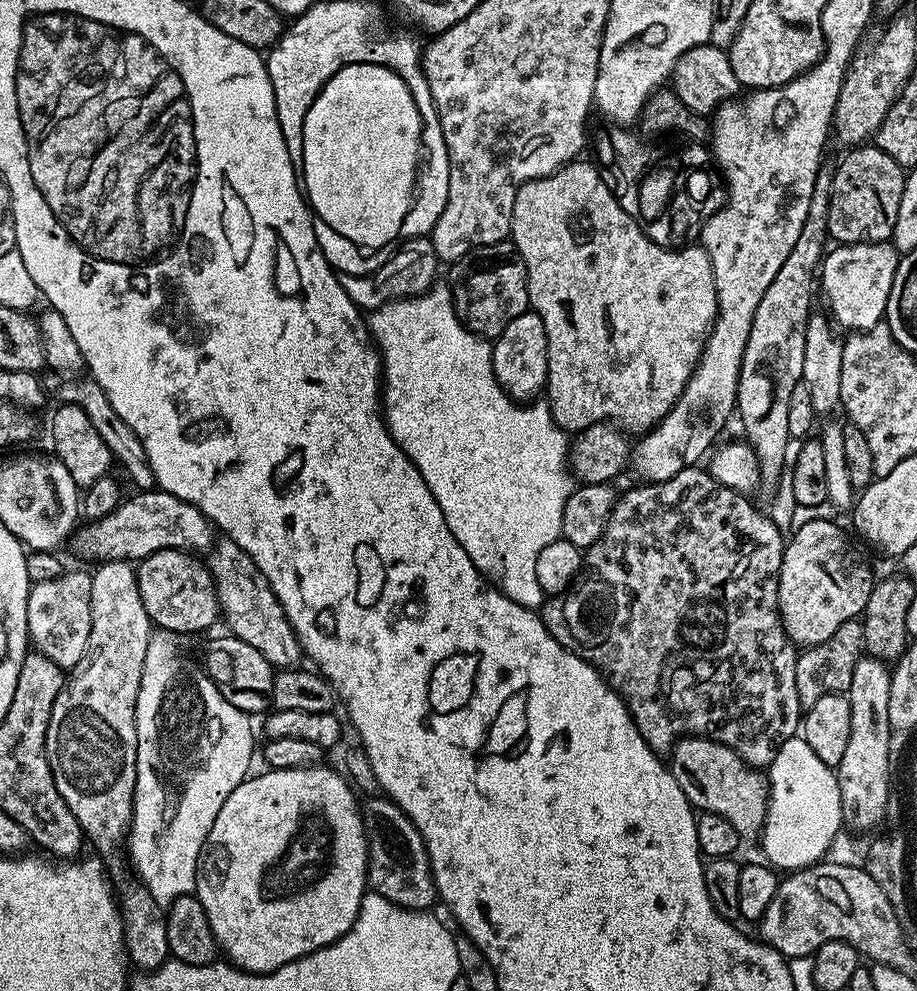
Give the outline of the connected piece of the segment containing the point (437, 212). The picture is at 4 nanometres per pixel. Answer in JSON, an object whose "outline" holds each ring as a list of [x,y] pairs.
{"outline":[[[384,28],[376,32],[380,40],[372,40],[368,48],[372,51],[371,63],[376,68],[386,66],[410,86],[410,94],[414,98],[414,106],[418,106],[418,114],[422,118],[422,134],[420,135],[420,147],[422,149],[422,163],[416,174],[416,190],[412,197],[412,205],[402,218],[402,230],[400,236],[405,241],[413,240],[419,236],[431,237],[438,218],[442,218],[442,210],[446,210],[446,202],[450,194],[450,158],[446,154],[446,142],[442,138],[442,126],[434,106],[434,98],[430,94],[430,86],[424,77],[422,63],[422,48],[415,44],[408,36],[388,36]]]}

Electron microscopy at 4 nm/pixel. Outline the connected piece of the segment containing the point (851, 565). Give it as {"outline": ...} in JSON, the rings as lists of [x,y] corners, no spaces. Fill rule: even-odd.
{"outline":[[[808,520],[791,533],[790,539],[784,545],[782,570],[778,578],[778,602],[780,603],[780,621],[784,623],[784,632],[792,639],[793,644],[801,649],[813,648],[842,622],[857,619],[863,613],[866,602],[870,602],[870,590],[874,583],[874,575],[868,569],[868,564],[848,545],[844,532],[832,520]]]}

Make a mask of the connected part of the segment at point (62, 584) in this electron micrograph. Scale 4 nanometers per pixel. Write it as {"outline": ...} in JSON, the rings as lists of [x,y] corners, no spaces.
{"outline":[[[64,570],[58,578],[32,584],[28,590],[26,622],[31,647],[65,670],[75,668],[82,654],[86,654],[86,642],[90,638],[91,581],[92,577],[87,571]]]}

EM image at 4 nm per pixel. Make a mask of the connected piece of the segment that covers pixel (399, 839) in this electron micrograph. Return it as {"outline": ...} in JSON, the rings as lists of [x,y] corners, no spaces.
{"outline":[[[376,794],[373,800],[363,801],[362,815],[364,833],[368,839],[368,888],[382,894],[382,898],[394,902],[400,908],[410,908],[414,912],[431,909],[431,904],[437,903],[438,900],[436,883],[432,877],[432,867],[424,840],[420,836],[420,831],[412,825],[412,819],[393,800],[380,794]]]}

